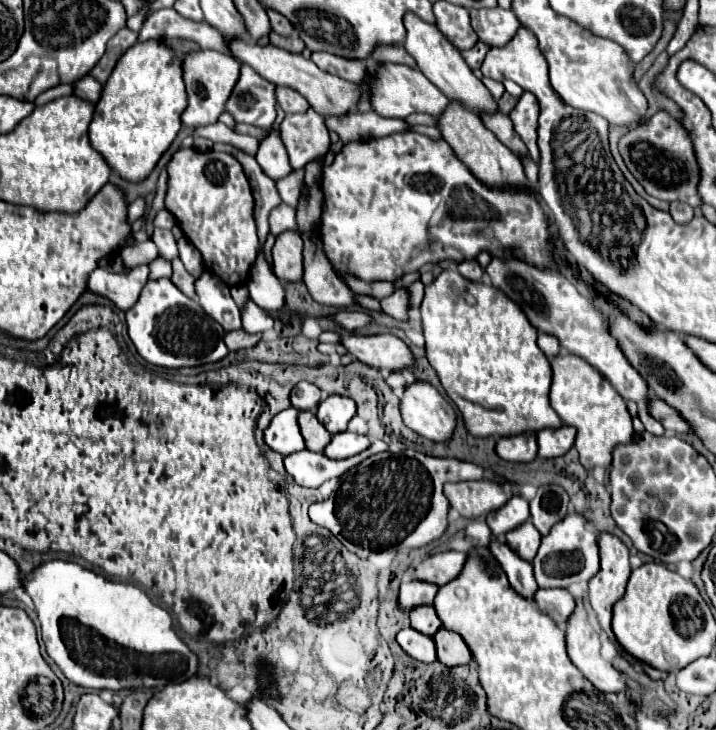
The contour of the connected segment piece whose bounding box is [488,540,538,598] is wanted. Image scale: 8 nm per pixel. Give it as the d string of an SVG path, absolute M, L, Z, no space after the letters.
M492 540L492 542L488 544L488 548L492 550L494 558L496 558L498 564L502 566L502 570L506 572L506 576L508 576L510 584L514 586L514 590L516 590L518 594L522 594L524 598L532 598L534 592L538 590L538 584L534 582L534 574L532 574L530 562L522 560L516 552L512 552L506 542Z

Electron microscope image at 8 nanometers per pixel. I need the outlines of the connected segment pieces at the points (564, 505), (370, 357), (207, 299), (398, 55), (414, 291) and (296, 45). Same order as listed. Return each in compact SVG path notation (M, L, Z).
M546 484L538 488L530 502L530 520L542 536L546 536L550 528L568 514L568 502L570 498L566 490L558 484Z
M392 334L346 336L342 344L360 362L382 372L402 372L416 364L416 358L408 344Z
M204 272L196 280L196 294L200 306L226 330L240 328L240 310L230 296L230 288L212 272Z
M398 44L376 48L372 58L374 60L384 60L384 62L394 62L394 64L406 64L406 66L416 68L414 58L410 58L410 54L404 50L404 46L398 46Z
M418 280L418 282L414 282L414 284L408 286L408 292L410 292L410 306L418 308L420 302L422 302L422 298L424 298L424 284Z
M270 32L270 42L282 50L288 50L288 52L298 52L302 54L304 52L304 42L298 38L298 36L290 36L290 38L284 38L280 34L274 34Z

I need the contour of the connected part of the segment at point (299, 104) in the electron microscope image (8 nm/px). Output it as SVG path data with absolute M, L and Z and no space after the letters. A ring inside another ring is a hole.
M278 86L276 88L276 98L280 108L286 114L296 114L296 112L306 112L310 108L310 104L306 102L306 98L302 94L298 94L296 90L290 90L286 86Z

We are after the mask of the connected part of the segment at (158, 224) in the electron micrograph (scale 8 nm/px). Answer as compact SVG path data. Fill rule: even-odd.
M160 210L154 218L154 228L164 228L164 230L170 230L172 226L176 224L174 216L168 212L168 210Z

